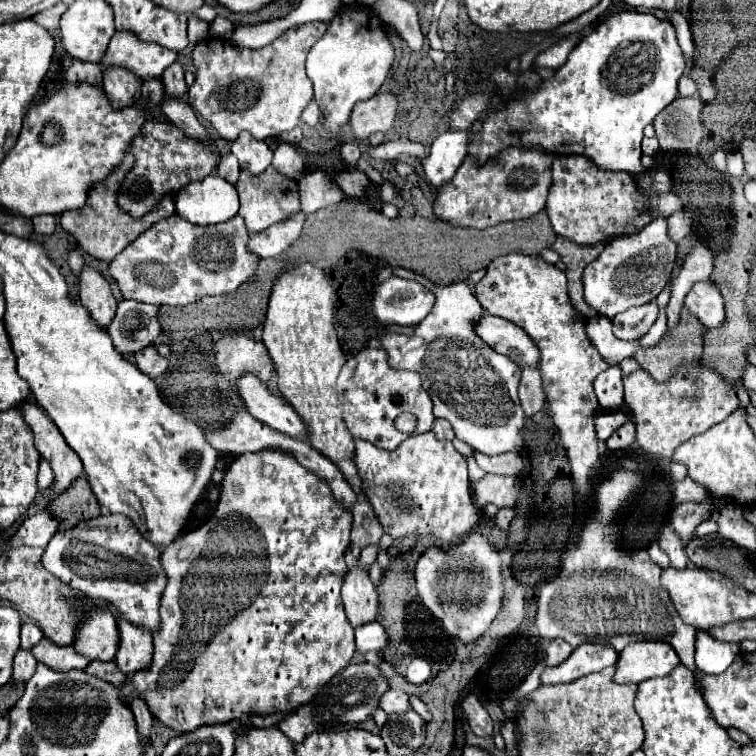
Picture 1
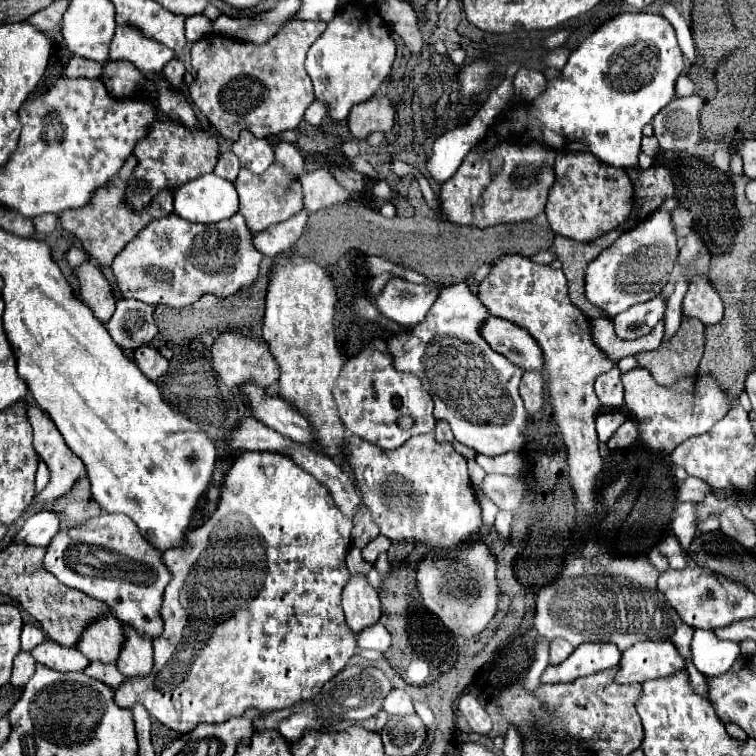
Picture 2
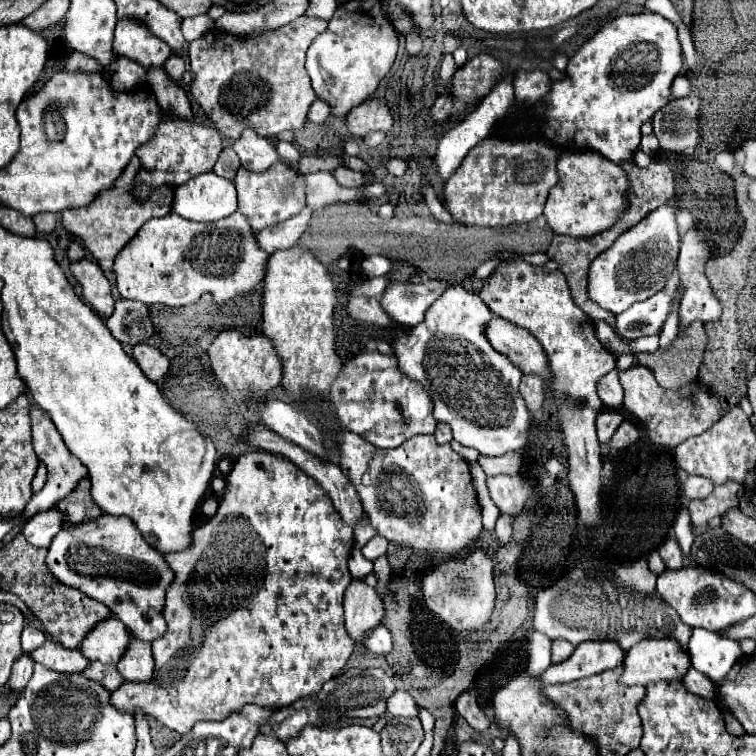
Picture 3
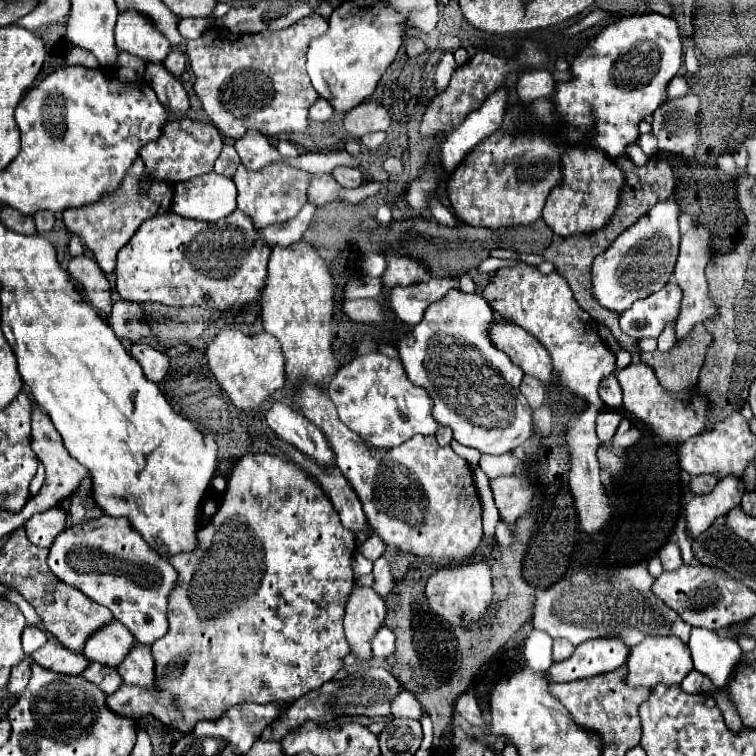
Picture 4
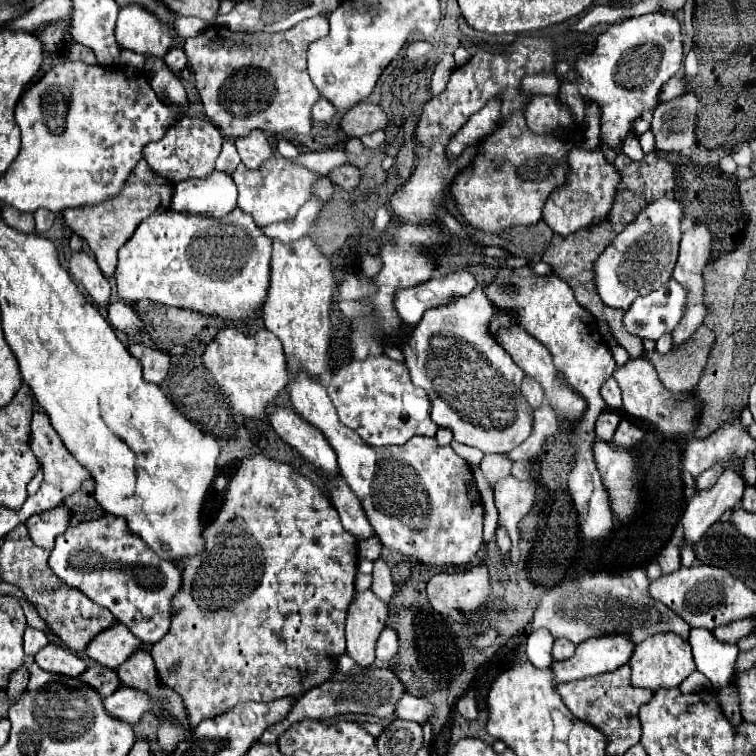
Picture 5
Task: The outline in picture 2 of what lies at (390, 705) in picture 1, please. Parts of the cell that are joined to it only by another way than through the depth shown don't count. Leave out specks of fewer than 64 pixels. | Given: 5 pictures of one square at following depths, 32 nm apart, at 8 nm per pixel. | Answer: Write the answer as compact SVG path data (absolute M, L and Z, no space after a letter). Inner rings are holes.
M390 690L390 694L384 698L384 710L388 714L396 714L396 716L414 712L412 698L404 690Z

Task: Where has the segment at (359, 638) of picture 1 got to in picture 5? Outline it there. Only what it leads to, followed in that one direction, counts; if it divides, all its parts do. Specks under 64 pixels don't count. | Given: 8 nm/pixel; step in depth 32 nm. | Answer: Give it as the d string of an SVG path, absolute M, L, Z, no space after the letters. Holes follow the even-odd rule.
M384 628L376 640L376 658L380 662L388 662L398 652L398 636L392 628Z

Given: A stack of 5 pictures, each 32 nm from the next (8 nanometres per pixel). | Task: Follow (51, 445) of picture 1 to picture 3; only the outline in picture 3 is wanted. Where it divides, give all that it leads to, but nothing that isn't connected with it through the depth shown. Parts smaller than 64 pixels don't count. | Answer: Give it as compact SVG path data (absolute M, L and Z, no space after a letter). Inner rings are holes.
M32 406L32 408L30 408L30 420L32 420L32 438L34 438L32 444L34 444L34 452L38 454L38 458L40 458L40 460L46 464L46 468L48 468L48 482L46 482L46 486L44 486L38 494L32 496L28 508L24 510L26 516L32 516L32 514L36 514L36 512L40 512L40 510L50 510L50 508L54 508L54 504L56 504L58 500L62 500L68 492L72 492L72 488L76 488L76 484L78 484L84 476L88 476L84 464L82 464L76 456L72 456L70 450L66 450L66 444L64 444L60 432L56 432L56 426L52 424L50 416L48 416L44 410L40 410L38 406Z

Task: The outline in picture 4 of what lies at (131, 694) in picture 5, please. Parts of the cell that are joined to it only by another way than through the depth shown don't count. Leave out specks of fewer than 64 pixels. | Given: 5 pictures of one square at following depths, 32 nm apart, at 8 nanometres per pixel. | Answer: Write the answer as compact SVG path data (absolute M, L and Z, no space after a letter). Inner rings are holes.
M246 454L234 466L228 486L224 492L224 500L216 512L216 516L198 530L198 548L184 554L168 556L168 562L178 572L178 582L168 596L168 632L152 644L152 652L156 652L156 686L134 686L122 684L112 696L108 696L108 706L122 716L154 716L158 722L168 726L170 730L178 730L188 734L196 722L200 720L218 720L222 718L232 706L242 702L256 702L256 704L270 704L270 702L284 702L292 704L300 696L320 688L324 682L332 680L338 670L344 666L344 658L350 654L350 644L344 636L344 600L348 598L348 590L352 590L354 574L350 568L350 560L356 550L354 534L342 526L340 516L332 508L332 502L324 494L324 490L308 478L296 464L286 462L272 454Z

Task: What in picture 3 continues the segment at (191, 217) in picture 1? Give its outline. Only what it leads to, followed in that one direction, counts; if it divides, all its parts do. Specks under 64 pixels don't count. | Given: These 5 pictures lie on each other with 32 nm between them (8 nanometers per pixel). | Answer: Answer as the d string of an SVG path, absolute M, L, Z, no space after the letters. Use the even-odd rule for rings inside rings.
M208 172L174 188L172 210L192 222L218 222L238 208L234 182Z

